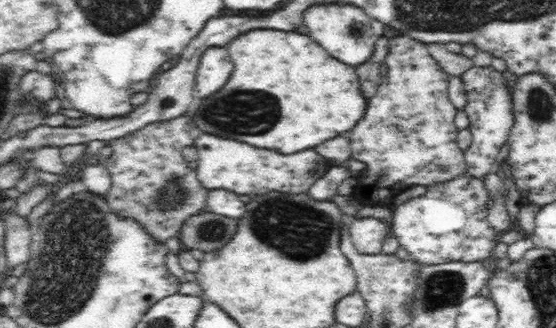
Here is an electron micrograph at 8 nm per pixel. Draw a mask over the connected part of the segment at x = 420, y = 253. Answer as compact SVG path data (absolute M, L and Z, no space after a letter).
M462 175L450 182L428 186L427 192L418 198L410 198L403 204L394 207L390 230L398 239L399 246L406 249L412 261L422 266L439 266L452 262L481 262L494 252L500 234L490 226L487 220L485 203L488 192L485 192L482 179Z

